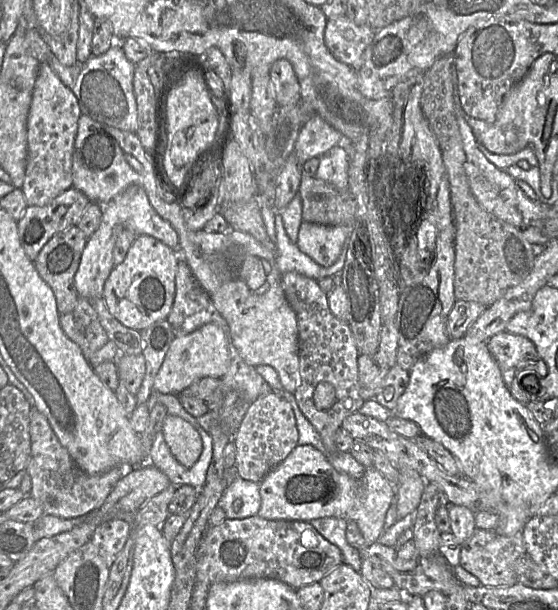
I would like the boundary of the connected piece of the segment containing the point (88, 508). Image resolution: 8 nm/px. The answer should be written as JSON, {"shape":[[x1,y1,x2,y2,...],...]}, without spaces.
{"shape":[[31,407,29,434,31,453,25,472,32,481,30,496,42,506,45,515,69,519,91,514,104,504,112,489,130,469,118,466,95,475,84,472,60,444,46,417]]}

